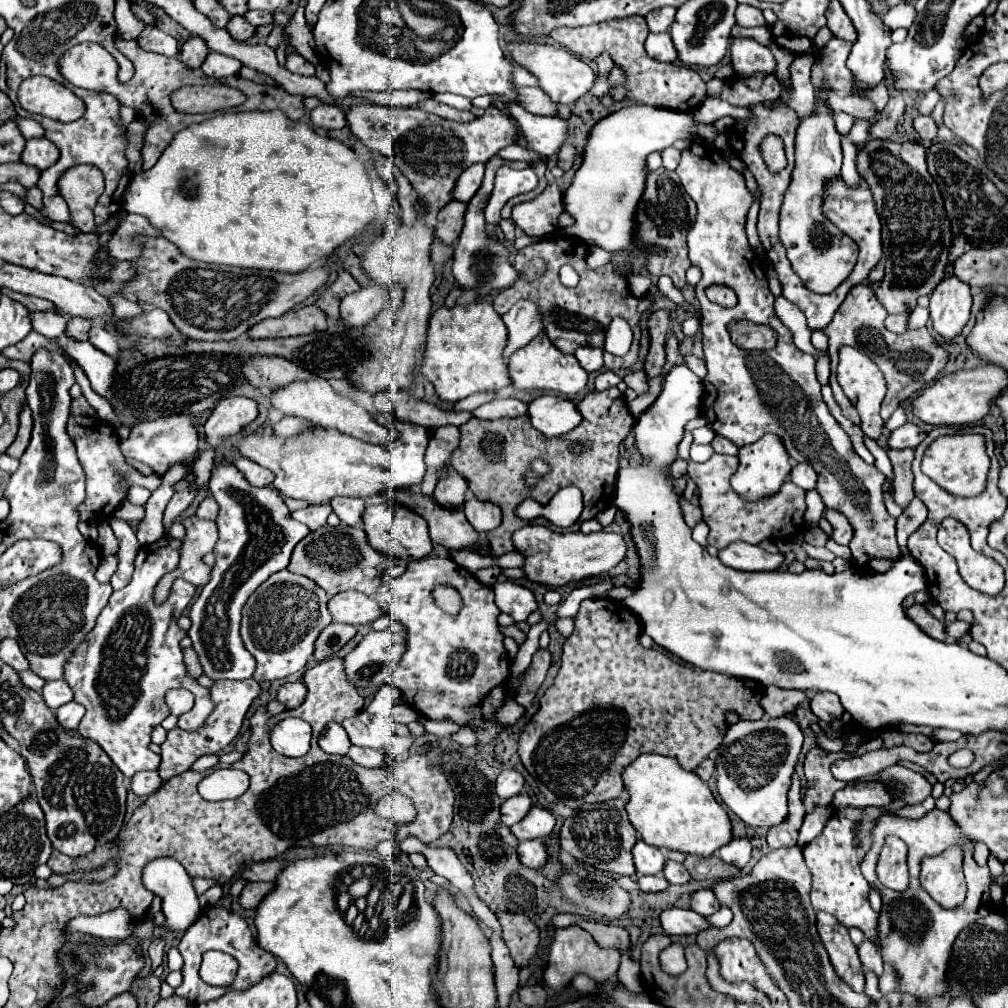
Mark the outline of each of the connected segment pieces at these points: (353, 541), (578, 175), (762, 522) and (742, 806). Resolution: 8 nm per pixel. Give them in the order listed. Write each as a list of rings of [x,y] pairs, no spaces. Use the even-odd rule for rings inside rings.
[[[340,523],[338,527],[324,525],[318,531],[310,531],[292,551],[290,559],[290,573],[304,575],[318,583],[328,595],[336,595],[342,591],[360,591],[364,595],[374,595],[374,591],[380,589],[380,583],[384,581],[382,575],[388,567],[398,563],[394,557],[388,557],[384,553],[378,553],[370,547],[366,533],[362,529],[350,527]]]
[[[632,103],[602,117],[588,133],[582,153],[582,165],[574,173],[572,185],[564,191],[564,209],[574,223],[560,229],[562,237],[582,239],[586,245],[612,253],[612,265],[622,275],[632,275],[632,265],[640,257],[636,247],[636,211],[646,183],[646,159],[652,151],[662,151],[678,139],[696,139],[714,143],[714,125],[696,125],[690,113],[678,113],[662,107]]]
[[[714,453],[706,463],[690,461],[688,465],[688,475],[698,487],[702,519],[710,527],[708,543],[714,545],[716,549],[724,549],[732,541],[746,541],[752,545],[760,545],[764,539],[792,541],[794,537],[798,537],[798,533],[802,531],[802,525],[806,525],[804,491],[788,479],[784,481],[778,493],[758,501],[748,501],[740,497],[730,485],[730,477],[736,473],[736,469],[738,469],[738,457],[718,455],[718,453]]]
[[[762,717],[758,721],[740,719],[736,725],[730,725],[724,733],[724,739],[718,747],[716,771],[718,771],[718,793],[720,799],[750,827],[772,827],[786,819],[786,795],[792,783],[792,773],[798,763],[802,749],[802,729],[790,717]]]

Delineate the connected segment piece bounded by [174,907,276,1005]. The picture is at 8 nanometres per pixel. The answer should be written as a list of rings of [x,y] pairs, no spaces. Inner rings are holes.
[[[222,907],[206,909],[200,915],[200,919],[192,927],[188,927],[188,931],[184,933],[184,937],[182,937],[180,945],[178,945],[178,951],[184,957],[184,967],[182,967],[182,983],[174,991],[176,991],[176,995],[184,997],[192,1005],[200,1005],[200,1003],[214,1001],[214,999],[222,997],[228,991],[246,991],[248,987],[256,985],[258,981],[262,981],[266,975],[274,973],[274,969],[276,969],[276,959],[270,953],[262,951],[256,945],[256,941],[252,941],[252,931],[248,929],[246,921],[240,919],[236,913],[230,913],[230,911],[222,909]],[[210,949],[224,951],[224,953],[232,955],[238,961],[238,965],[240,965],[238,967],[238,975],[236,975],[236,981],[230,987],[210,987],[204,981],[200,981],[200,977],[198,977],[200,957],[206,951],[210,951]]]

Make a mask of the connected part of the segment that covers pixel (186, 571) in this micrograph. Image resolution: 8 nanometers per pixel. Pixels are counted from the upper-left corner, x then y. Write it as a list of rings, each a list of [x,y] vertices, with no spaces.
[[[192,515],[192,517],[186,517],[182,525],[186,527],[186,535],[180,547],[180,563],[178,563],[178,569],[170,573],[170,579],[182,577],[194,583],[196,587],[204,587],[210,581],[212,567],[206,565],[202,557],[214,551],[214,545],[218,541],[216,523]]]

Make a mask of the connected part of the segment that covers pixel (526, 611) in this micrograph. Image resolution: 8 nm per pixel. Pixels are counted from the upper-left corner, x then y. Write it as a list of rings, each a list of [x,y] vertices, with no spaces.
[[[512,581],[494,583],[492,591],[496,595],[498,609],[502,613],[508,613],[516,623],[526,621],[526,617],[538,609],[532,591],[528,591],[526,587],[518,585],[518,583],[512,583]]]

